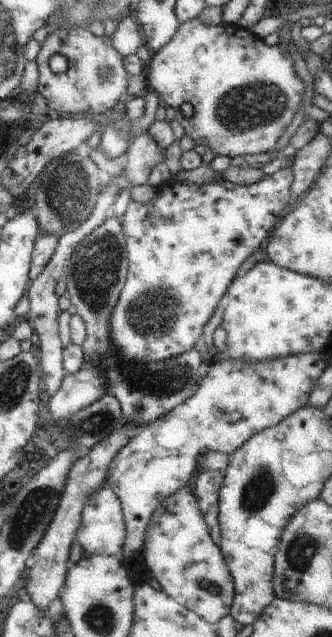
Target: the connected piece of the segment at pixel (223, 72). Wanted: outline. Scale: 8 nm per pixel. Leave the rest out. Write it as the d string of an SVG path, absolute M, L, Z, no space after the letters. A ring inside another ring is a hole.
M197 18L180 23L171 41L151 54L151 62L144 74L148 89L157 93L162 105L173 107L175 119L196 145L205 145L216 156L227 156L231 160L242 155L267 153L277 147L281 135L301 109L305 93L304 82L295 72L293 56L284 43L269 46L267 41L254 36L247 28L227 24L208 26ZM183 103L192 105L192 117L181 113Z

